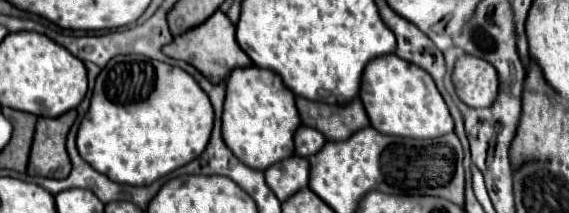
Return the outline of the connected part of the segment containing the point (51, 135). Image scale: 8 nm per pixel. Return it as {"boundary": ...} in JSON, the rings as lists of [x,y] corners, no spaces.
{"boundary":[[[68,111],[56,119],[40,117],[28,159],[28,175],[62,179],[70,173],[70,157],[66,153],[66,135],[76,119],[76,111]]]}

